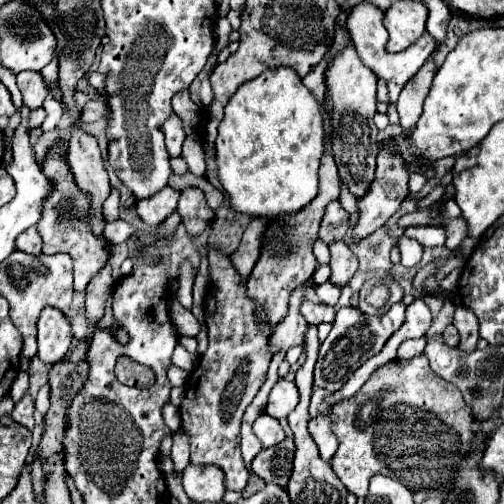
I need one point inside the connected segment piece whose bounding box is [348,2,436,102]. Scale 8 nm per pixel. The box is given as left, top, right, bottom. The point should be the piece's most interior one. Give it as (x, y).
(369, 36)

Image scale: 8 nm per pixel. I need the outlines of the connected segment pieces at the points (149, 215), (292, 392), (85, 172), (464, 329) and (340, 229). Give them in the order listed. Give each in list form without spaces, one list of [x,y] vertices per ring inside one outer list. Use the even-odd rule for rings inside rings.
[[[164,188],[154,195],[150,200],[140,200],[136,204],[136,214],[142,218],[142,222],[150,226],[162,224],[168,214],[176,210],[180,192],[172,188]]]
[[[280,378],[276,382],[276,386],[272,388],[270,396],[268,396],[268,404],[266,404],[266,414],[276,418],[276,420],[284,420],[298,404],[298,388],[294,382]]]
[[[80,116],[74,122],[72,134],[70,134],[70,152],[68,152],[68,164],[72,168],[72,174],[76,178],[76,184],[92,194],[92,230],[94,234],[102,234],[104,230],[104,216],[102,216],[102,202],[108,196],[110,182],[106,168],[100,158],[98,142],[92,134],[84,132],[80,126]]]
[[[458,306],[456,314],[454,314],[454,326],[460,332],[458,350],[466,352],[466,354],[476,350],[476,342],[478,342],[478,318],[468,308]]]
[[[332,202],[326,208],[326,214],[322,218],[320,226],[320,240],[324,240],[328,246],[336,240],[344,240],[348,230],[350,230],[350,220],[348,212],[340,206],[340,202]]]

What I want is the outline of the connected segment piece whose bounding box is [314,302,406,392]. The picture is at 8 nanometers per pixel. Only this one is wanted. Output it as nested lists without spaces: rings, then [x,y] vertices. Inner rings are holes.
[[[398,302],[392,306],[392,310],[388,310],[386,322],[380,322],[376,316],[368,316],[358,308],[350,308],[350,306],[340,308],[336,312],[336,320],[332,322],[332,330],[328,338],[320,346],[320,354],[314,370],[314,386],[320,386],[332,392],[340,390],[348,382],[348,378],[354,374],[354,370],[358,370],[368,358],[378,354],[386,344],[386,340],[394,334],[394,330],[400,328],[400,324],[404,322],[404,310],[406,306]]]

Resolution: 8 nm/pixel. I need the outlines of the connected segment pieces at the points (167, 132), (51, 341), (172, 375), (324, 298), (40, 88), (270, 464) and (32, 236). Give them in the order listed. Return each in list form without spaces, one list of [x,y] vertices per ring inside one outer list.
[[[172,114],[170,120],[164,124],[164,136],[166,136],[166,148],[168,148],[170,156],[174,156],[174,158],[180,156],[182,144],[184,144],[184,140],[186,140],[188,134],[184,132],[182,120],[176,114]]]
[[[46,306],[38,318],[38,358],[46,366],[54,366],[60,362],[72,340],[72,328],[66,316],[56,310]]]
[[[170,366],[170,370],[168,370],[168,378],[170,378],[172,386],[184,386],[184,384],[186,384],[186,378],[188,378],[188,372],[180,370],[178,366]]]
[[[330,282],[322,284],[322,286],[316,286],[316,296],[322,304],[328,304],[328,306],[336,306],[338,298],[340,298],[340,288],[338,286],[332,286]]]
[[[26,70],[26,72],[20,72],[16,74],[16,80],[18,80],[18,88],[22,92],[22,98],[24,98],[24,104],[32,110],[40,108],[44,98],[48,96],[48,88],[44,84],[44,78],[40,72],[34,72],[34,70]]]
[[[286,438],[280,444],[262,450],[252,460],[252,472],[258,474],[266,484],[278,484],[282,488],[288,486],[292,476],[292,458],[294,458],[294,440]]]
[[[34,226],[24,230],[16,238],[16,250],[30,252],[30,254],[40,254],[40,248],[42,248],[42,240],[40,240],[40,234],[38,234],[38,230]]]

